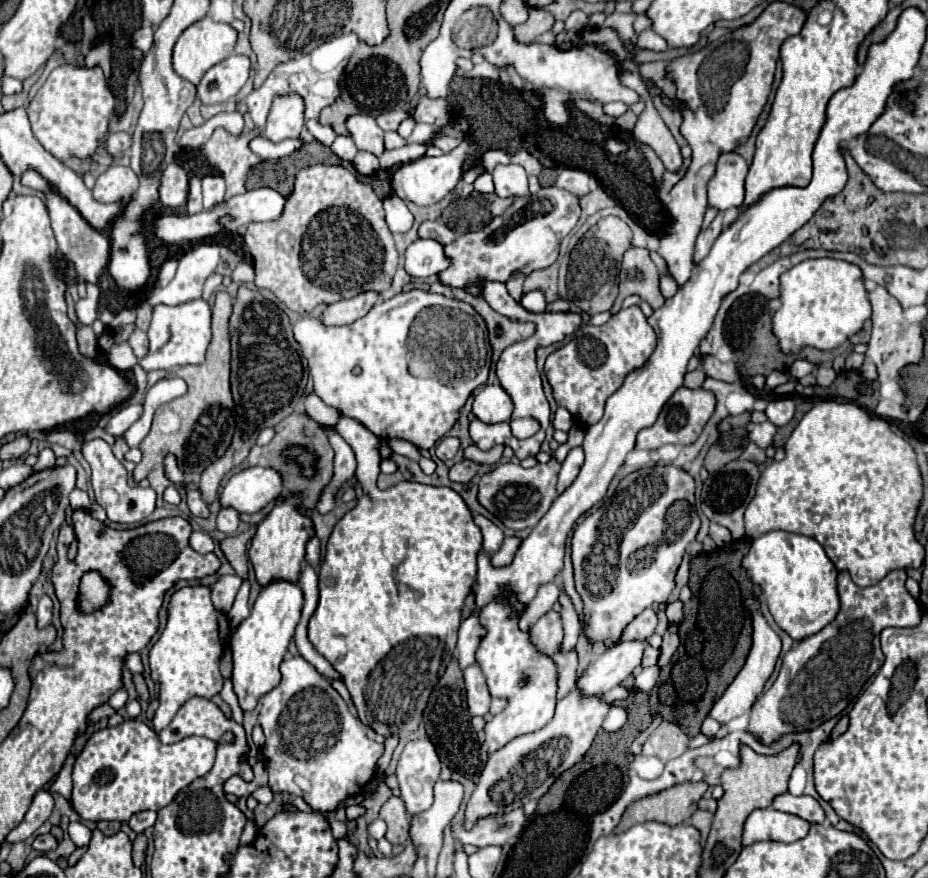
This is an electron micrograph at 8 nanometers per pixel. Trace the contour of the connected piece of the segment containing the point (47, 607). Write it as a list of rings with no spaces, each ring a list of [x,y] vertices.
[[[41,596],[39,598],[39,610],[37,610],[38,628],[44,628],[51,624],[51,616],[53,616],[53,600],[49,596]]]

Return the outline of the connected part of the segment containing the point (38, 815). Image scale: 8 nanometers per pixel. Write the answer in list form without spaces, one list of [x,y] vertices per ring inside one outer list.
[[[39,790],[39,792],[35,794],[33,804],[29,806],[23,822],[9,832],[7,840],[15,844],[15,842],[21,842],[21,840],[29,838],[29,836],[49,818],[51,810],[53,810],[53,796],[51,796],[49,792],[45,792],[45,790]]]

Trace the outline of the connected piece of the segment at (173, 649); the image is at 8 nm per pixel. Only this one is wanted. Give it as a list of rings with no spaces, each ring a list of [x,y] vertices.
[[[205,586],[177,590],[169,602],[169,620],[157,644],[149,652],[151,678],[159,682],[159,708],[153,718],[155,732],[161,732],[177,714],[177,710],[191,698],[203,696],[213,698],[223,688],[223,678],[219,674],[219,658],[223,654],[221,622],[227,618],[217,612],[211,604],[211,590]]]

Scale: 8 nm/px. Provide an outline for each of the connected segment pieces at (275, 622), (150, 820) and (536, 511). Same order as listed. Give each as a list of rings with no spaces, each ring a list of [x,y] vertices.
[[[273,580],[271,584],[261,588],[253,604],[251,616],[245,622],[241,622],[241,626],[235,630],[231,638],[231,654],[233,654],[231,680],[243,710],[253,710],[257,706],[257,700],[279,684],[281,680],[279,664],[295,634],[295,626],[299,624],[303,602],[305,602],[303,590],[297,582]]]
[[[151,810],[139,812],[129,820],[129,826],[131,826],[131,830],[135,830],[139,834],[139,832],[151,828],[155,824],[155,818],[157,818],[157,812],[151,812]]]
[[[553,458],[547,464],[537,464],[533,468],[523,468],[519,464],[497,464],[491,472],[487,472],[479,482],[477,500],[483,508],[487,508],[495,518],[499,518],[511,530],[533,528],[543,514],[549,510],[553,500],[557,498],[555,484],[561,464]]]

